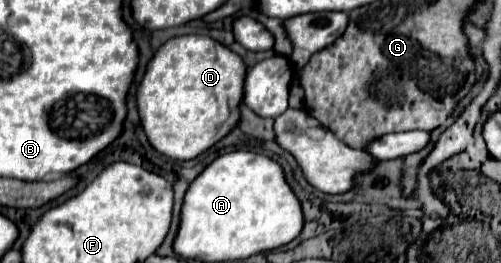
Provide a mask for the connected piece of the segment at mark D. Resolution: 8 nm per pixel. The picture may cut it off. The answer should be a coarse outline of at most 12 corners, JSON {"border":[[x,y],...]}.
{"border":[[172,37],[136,89],[140,127],[194,159],[238,121],[246,67]]}

